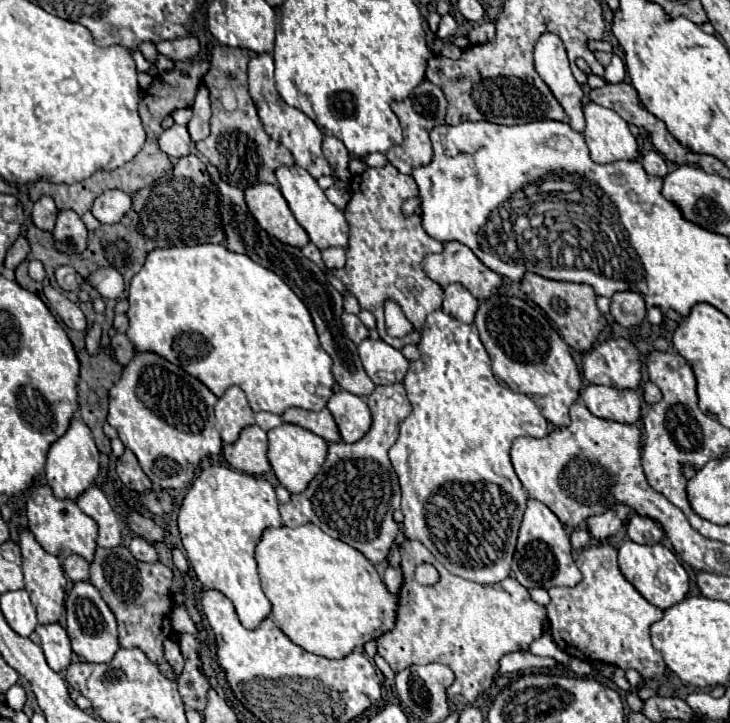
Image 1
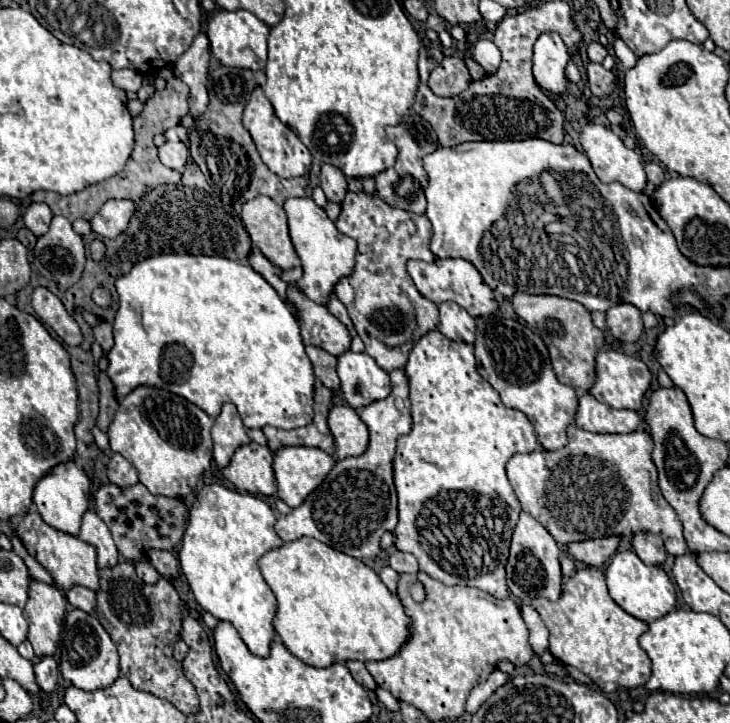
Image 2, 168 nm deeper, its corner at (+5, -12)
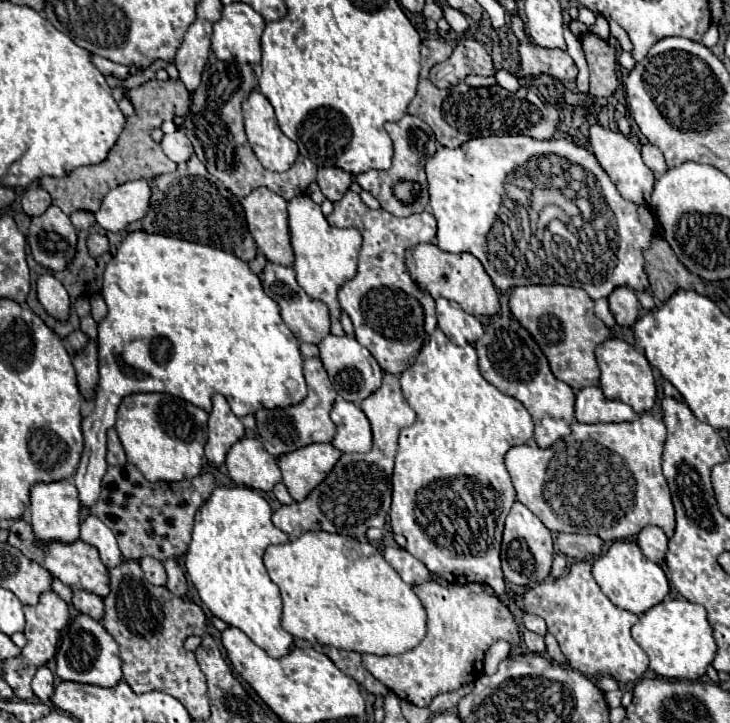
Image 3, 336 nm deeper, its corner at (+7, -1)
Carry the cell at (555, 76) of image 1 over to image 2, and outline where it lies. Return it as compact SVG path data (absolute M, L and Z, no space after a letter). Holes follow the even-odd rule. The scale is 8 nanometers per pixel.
M545 32L535 42L533 54L533 76L537 84L557 98L567 90L569 80L565 78L565 66L571 60L565 42L557 32Z

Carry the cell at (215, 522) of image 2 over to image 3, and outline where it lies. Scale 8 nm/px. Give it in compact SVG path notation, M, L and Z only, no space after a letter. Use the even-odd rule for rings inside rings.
M219 485L197 509L193 539L185 553L187 573L209 611L227 625L241 629L269 657L283 657L293 645L293 637L279 625L279 587L269 579L263 565L265 549L285 541L289 537L271 523L271 507L257 491Z

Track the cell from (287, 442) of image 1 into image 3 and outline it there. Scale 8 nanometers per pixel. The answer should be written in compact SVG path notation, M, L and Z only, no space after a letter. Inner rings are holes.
M311 443L291 453L277 457L283 475L283 485L295 501L303 501L313 487L317 487L333 469L341 451L331 443Z

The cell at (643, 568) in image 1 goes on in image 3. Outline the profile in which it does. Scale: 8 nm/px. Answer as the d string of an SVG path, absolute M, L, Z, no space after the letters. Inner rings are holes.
M613 541L613 545L609 547L607 553L603 553L595 565L593 565L593 575L597 585L601 587L601 591L611 599L611 603L615 603L621 609L627 609L631 613L645 613L647 609L651 609L653 605L661 603L667 593L669 593L669 581L663 573L663 569L649 561L637 543L631 541Z

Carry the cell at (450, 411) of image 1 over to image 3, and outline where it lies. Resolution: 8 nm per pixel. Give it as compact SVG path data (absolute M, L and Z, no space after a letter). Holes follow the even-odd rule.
M435 329L427 343L421 347L415 363L401 375L401 389L417 413L411 427L399 433L399 451L393 471L393 503L389 511L393 533L401 533L407 539L407 551L425 563L425 567L443 577L449 583L485 583L495 589L497 595L507 593L505 577L501 571L499 551L505 519L515 503L515 489L505 469L503 457L515 447L533 437L533 421L527 409L515 397L501 393L495 385L483 379L477 353L473 345L459 347L441 329Z

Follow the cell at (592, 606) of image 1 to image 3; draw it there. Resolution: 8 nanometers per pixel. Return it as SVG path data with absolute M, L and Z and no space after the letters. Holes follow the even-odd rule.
M585 561L573 563L559 579L549 579L533 585L523 595L525 611L541 615L547 621L549 633L559 641L569 665L583 675L611 675L615 681L637 681L649 669L647 653L631 637L631 627L639 621L635 613L615 607L593 579L591 565Z

